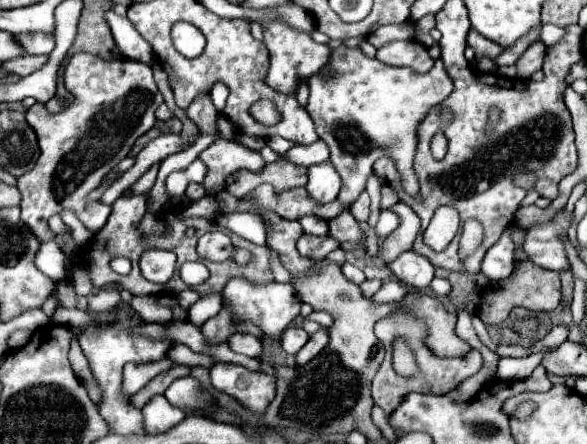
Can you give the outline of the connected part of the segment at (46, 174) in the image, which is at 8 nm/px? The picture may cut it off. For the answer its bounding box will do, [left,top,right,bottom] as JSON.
[18,53,164,249]

